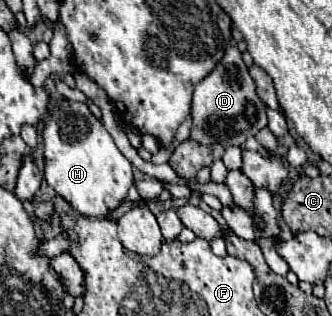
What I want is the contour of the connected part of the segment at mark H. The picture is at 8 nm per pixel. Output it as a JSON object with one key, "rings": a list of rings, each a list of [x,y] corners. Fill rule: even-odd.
{"rings":[[[62,100],[50,110],[50,118],[44,124],[44,156],[46,156],[46,166],[44,166],[44,178],[48,186],[56,190],[58,196],[62,196],[78,214],[86,218],[102,218],[110,210],[118,208],[120,202],[126,198],[132,182],[132,164],[124,154],[118,150],[114,144],[112,136],[108,130],[102,126],[102,122],[88,110],[86,104],[82,102],[70,102]]]}

